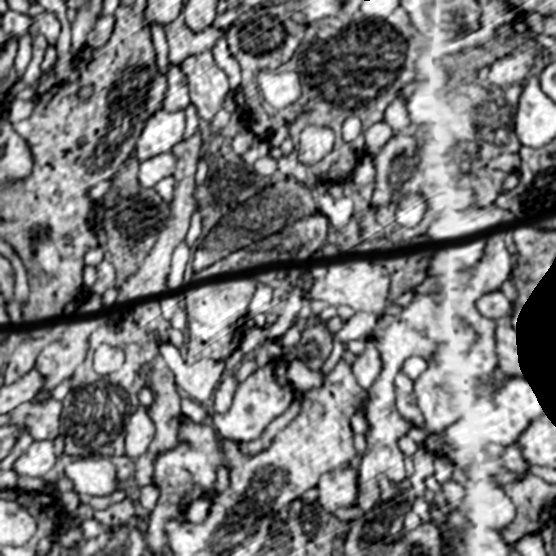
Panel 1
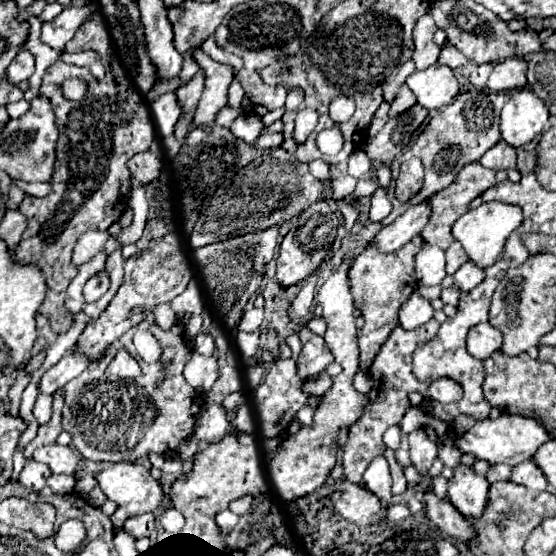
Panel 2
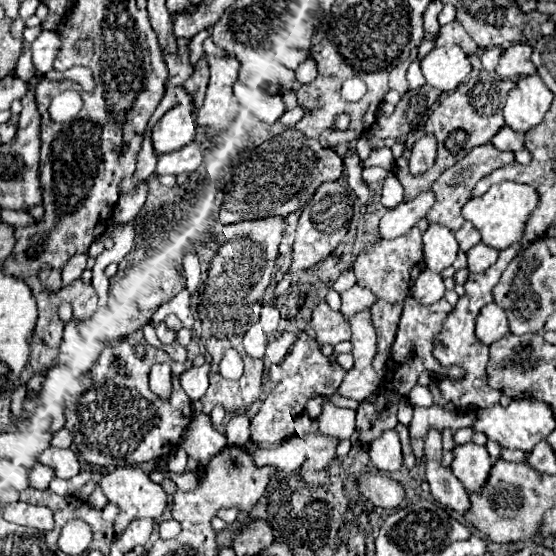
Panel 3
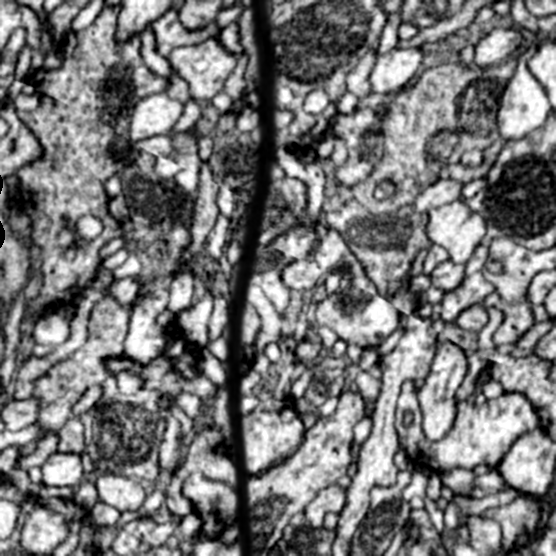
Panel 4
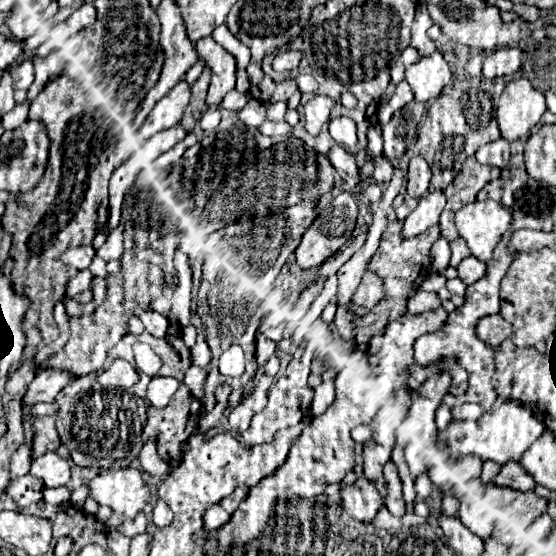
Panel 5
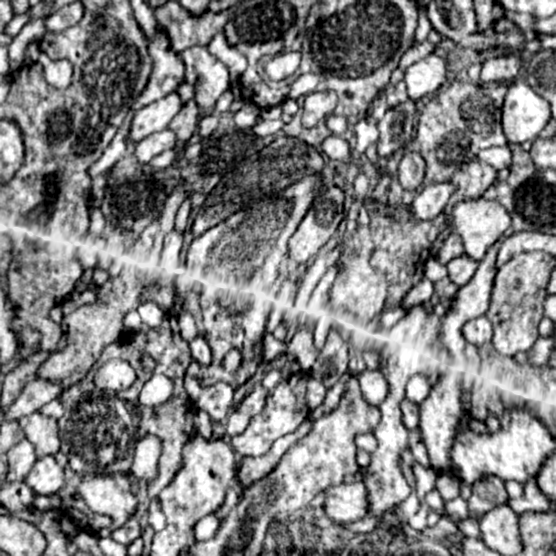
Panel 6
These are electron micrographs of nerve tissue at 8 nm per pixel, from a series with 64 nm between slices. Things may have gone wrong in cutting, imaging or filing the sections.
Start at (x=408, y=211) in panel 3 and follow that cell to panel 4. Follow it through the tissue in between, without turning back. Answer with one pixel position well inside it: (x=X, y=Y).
(x=443, y=193)

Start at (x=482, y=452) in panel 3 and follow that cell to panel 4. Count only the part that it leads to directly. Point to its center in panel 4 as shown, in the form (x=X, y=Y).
(x=486, y=536)

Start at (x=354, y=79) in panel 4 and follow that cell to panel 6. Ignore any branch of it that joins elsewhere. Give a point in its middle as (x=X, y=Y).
(x=396, y=94)

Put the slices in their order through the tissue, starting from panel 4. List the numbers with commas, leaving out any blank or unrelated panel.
4, 1, 6, 5, 2, 3

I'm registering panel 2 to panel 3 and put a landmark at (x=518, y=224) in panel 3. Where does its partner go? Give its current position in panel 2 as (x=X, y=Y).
(x=509, y=242)

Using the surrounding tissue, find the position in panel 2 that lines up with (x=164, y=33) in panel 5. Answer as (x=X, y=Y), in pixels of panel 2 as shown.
(x=148, y=44)

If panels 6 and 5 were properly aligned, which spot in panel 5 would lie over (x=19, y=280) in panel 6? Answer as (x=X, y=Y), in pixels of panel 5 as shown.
(x=18, y=279)

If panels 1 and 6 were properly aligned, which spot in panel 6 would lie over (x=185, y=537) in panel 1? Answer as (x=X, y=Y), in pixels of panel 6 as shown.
(x=191, y=552)

